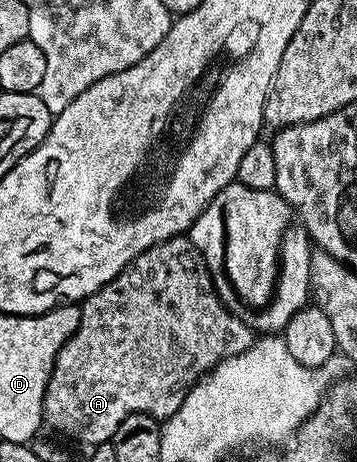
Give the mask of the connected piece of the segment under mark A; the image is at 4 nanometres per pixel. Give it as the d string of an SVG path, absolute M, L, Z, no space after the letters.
M186 235L162 240L159 244L154 244L152 248L142 252L132 264L128 264L127 269L116 280L111 280L105 286L101 286L101 290L97 290L92 296L88 296L86 300L82 301L81 322L69 338L69 342L65 342L65 346L61 346L47 383L43 399L43 419L46 427L48 429L51 427L53 431L60 432L63 436L72 436L79 444L94 446L114 441L117 426L121 426L121 422L134 412L144 412L160 422L167 420L173 414L177 414L181 402L185 402L189 390L200 378L207 375L211 369L216 368L225 358L249 350L251 343L253 343L253 333L249 325L227 311L227 307L216 296L214 288L211 287L211 274L207 271L207 262L194 242Z

